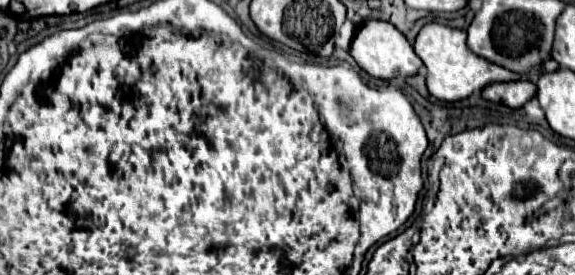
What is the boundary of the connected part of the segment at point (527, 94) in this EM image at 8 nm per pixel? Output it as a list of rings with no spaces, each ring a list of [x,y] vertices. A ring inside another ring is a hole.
[[[506,81],[492,83],[482,91],[482,97],[494,103],[502,103],[506,107],[522,107],[536,95],[536,85],[530,81]]]

